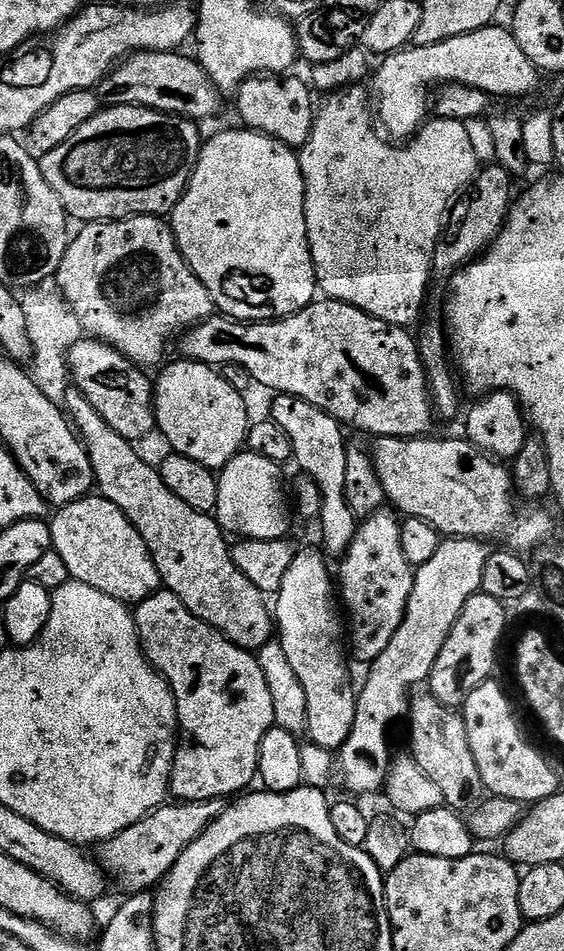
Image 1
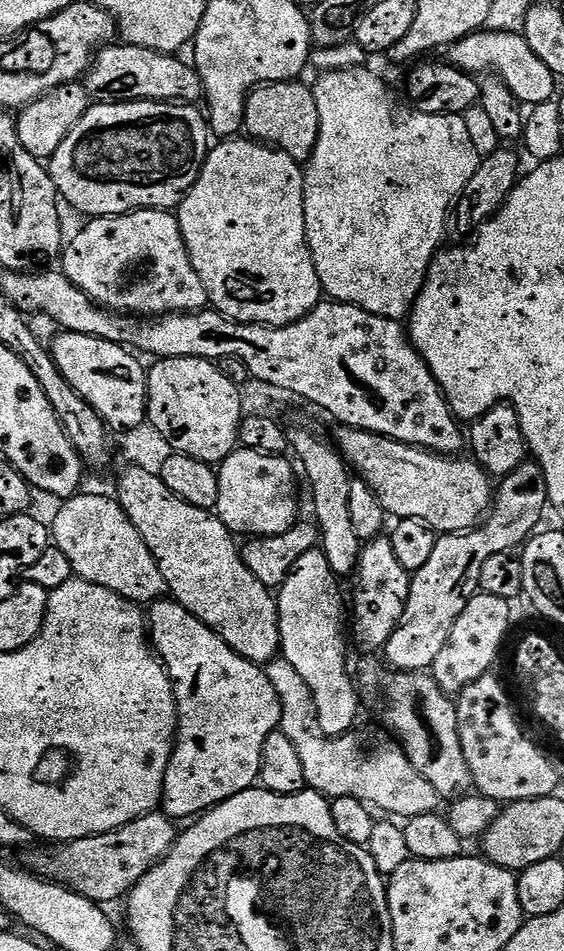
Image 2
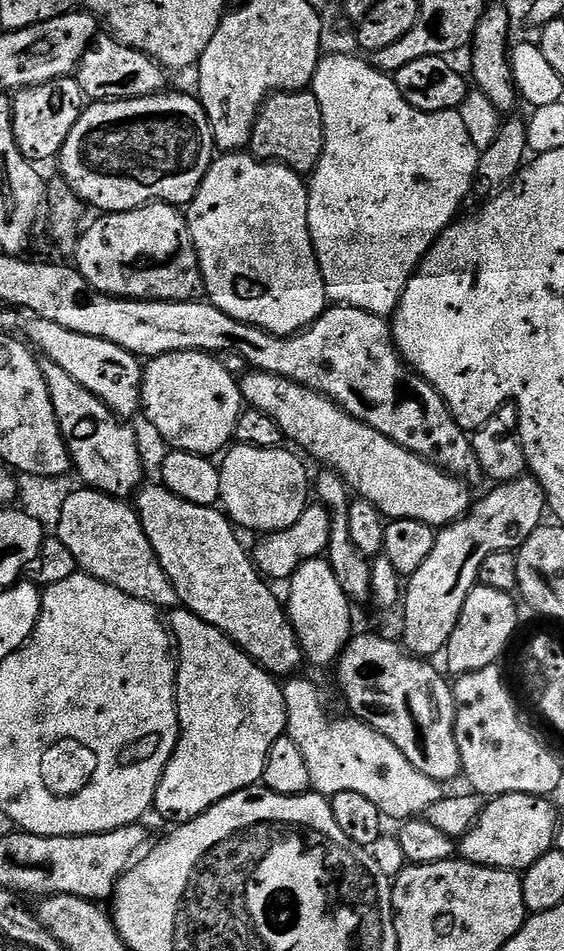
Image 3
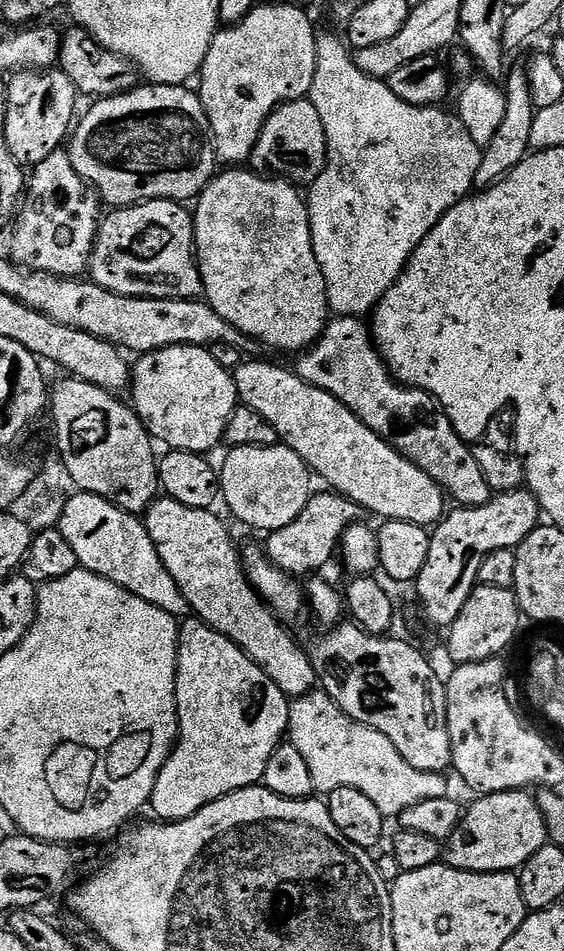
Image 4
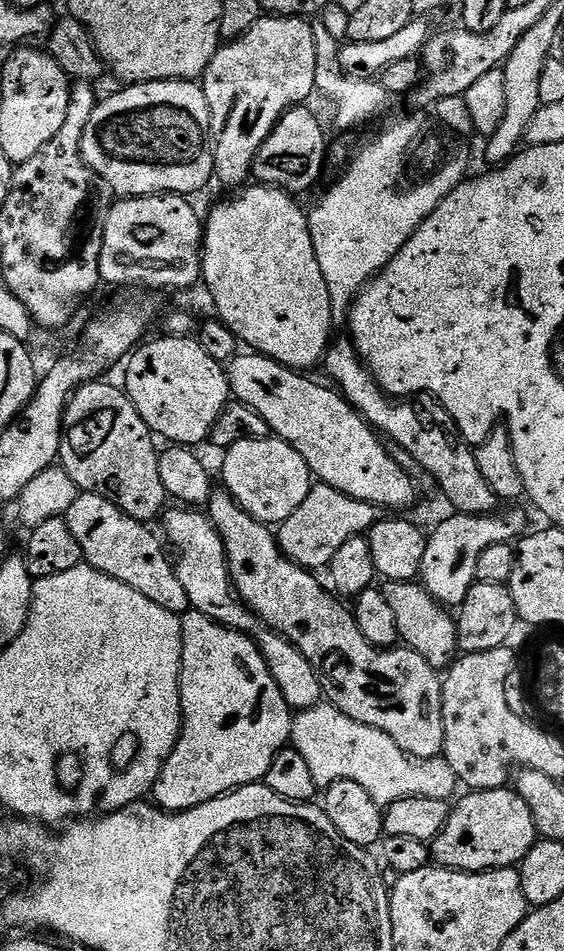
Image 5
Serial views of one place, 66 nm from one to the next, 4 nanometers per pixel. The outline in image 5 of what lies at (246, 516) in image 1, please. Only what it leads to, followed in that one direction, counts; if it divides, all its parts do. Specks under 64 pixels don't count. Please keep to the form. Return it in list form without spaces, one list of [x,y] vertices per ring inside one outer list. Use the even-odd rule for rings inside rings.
[[[269,438],[238,442],[230,446],[223,456],[223,487],[236,499],[238,506],[242,506],[242,510],[246,510],[246,514],[253,516],[258,522],[269,526],[279,526],[283,520],[290,518],[290,514],[294,514],[294,510],[298,510],[298,506],[302,506],[302,502],[306,502],[306,494],[310,494],[314,483],[313,474],[306,466],[302,454],[298,454],[298,450],[291,448],[284,440]]]

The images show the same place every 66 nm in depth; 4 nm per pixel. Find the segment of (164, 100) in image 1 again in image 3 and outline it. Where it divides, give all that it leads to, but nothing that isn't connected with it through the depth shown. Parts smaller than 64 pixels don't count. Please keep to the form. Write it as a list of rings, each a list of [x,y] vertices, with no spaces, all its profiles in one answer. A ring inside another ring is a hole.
[[[108,34],[97,35],[96,39],[88,45],[74,73],[74,78],[79,82],[85,97],[92,102],[155,96],[165,91],[164,76],[166,76],[165,69],[146,53],[126,46]]]

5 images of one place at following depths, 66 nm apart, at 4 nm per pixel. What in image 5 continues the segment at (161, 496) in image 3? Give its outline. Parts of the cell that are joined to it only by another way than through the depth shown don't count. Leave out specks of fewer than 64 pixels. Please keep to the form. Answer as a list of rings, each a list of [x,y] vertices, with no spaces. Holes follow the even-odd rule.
[[[176,506],[165,511],[162,516],[164,520],[163,535],[168,535],[167,543],[172,543],[171,551],[177,552],[180,557],[175,557],[174,567],[178,574],[178,582],[182,582],[186,589],[186,598],[189,605],[195,611],[200,612],[206,618],[210,618],[216,624],[227,628],[235,628],[246,636],[254,637],[256,645],[260,647],[262,658],[274,678],[278,682],[278,690],[282,690],[282,698],[286,698],[288,707],[293,710],[312,708],[321,703],[324,691],[320,685],[320,675],[314,670],[314,666],[286,638],[282,638],[272,629],[261,627],[261,622],[236,595],[232,579],[228,573],[228,559],[226,550],[222,546],[222,538],[212,521],[208,519],[203,511],[193,510],[188,506]],[[261,627],[261,628],[260,628]],[[256,628],[260,633],[256,633]]]

